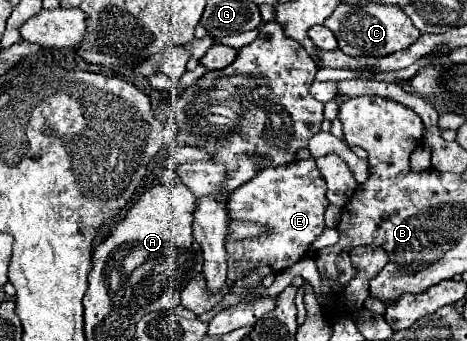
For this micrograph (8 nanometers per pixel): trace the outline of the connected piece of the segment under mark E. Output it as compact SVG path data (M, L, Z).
M314 159L296 161L292 167L266 167L256 175L252 181L244 183L236 191L232 191L228 201L228 215L242 221L256 221L268 227L268 235L260 239L246 239L246 241L226 241L228 251L228 281L226 287L218 293L208 293L204 277L192 279L182 291L182 305L196 315L210 311L216 303L224 299L228 293L242 293L246 289L260 287L262 277L268 273L278 273L294 263L298 263L308 247L322 235L326 229L324 225L324 211L330 205L326 199L326 185L324 179L314 163Z

